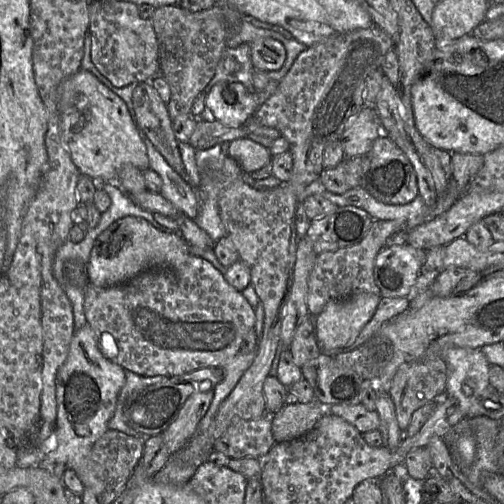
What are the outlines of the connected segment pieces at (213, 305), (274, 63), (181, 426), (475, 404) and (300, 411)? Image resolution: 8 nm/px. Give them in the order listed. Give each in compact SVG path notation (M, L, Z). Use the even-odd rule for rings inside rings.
M190 254L180 271L146 273L127 282L108 288L96 287L88 283L83 289L83 293L83 310L86 323L92 327L98 336L101 336L103 333L110 334L118 347L117 356L110 360L121 366L124 370L131 371L141 376L180 376L202 368L223 368L227 362L240 353L244 337L255 327L256 323L255 309L250 306L242 293L230 286L226 282L224 275L213 267L210 262L193 254Z
M259 38L253 41L250 50L252 65L264 72L281 69L287 58L284 45L272 38Z
M214 390L192 394L173 422L161 433L170 454L179 451L190 440L208 411L213 397Z
M449 347L442 351L441 358L448 367L445 394L459 402L465 418L475 418L482 416L486 412L491 412L485 409L483 401L483 397L490 392L490 363L484 353L475 348Z
M315 399L309 403L284 405L272 417L272 432L275 443L290 441L310 432L322 416L329 412Z

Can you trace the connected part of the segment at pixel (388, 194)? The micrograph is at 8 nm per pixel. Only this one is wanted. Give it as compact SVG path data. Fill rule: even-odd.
M381 134L367 154L367 169L361 185L377 200L390 205L404 205L418 195L416 172L405 153L385 134Z

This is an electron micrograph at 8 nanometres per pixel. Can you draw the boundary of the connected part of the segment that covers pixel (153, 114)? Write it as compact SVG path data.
M150 82L139 83L132 95L134 122L139 131L148 138L154 147L165 158L168 164L187 182L187 175L179 151L179 142L174 135L172 120L170 118L167 104L164 103L158 92Z

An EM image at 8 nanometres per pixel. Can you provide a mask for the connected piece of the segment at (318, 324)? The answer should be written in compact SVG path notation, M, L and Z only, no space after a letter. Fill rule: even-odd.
M361 293L347 301L331 301L315 317L315 335L322 352L350 349L373 317L382 296Z

